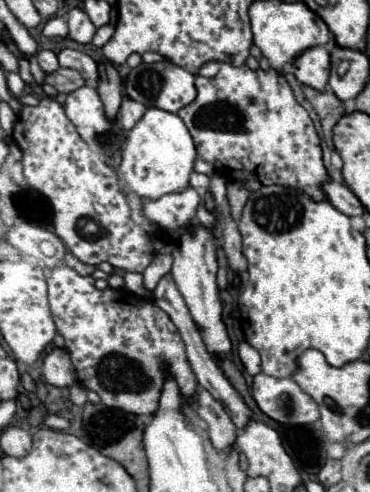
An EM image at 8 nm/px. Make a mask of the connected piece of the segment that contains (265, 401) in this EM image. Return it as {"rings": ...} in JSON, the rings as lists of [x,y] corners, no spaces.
{"rings":[[[265,373],[255,375],[251,395],[259,409],[283,425],[309,425],[319,419],[317,403],[289,379],[269,377]]]}

